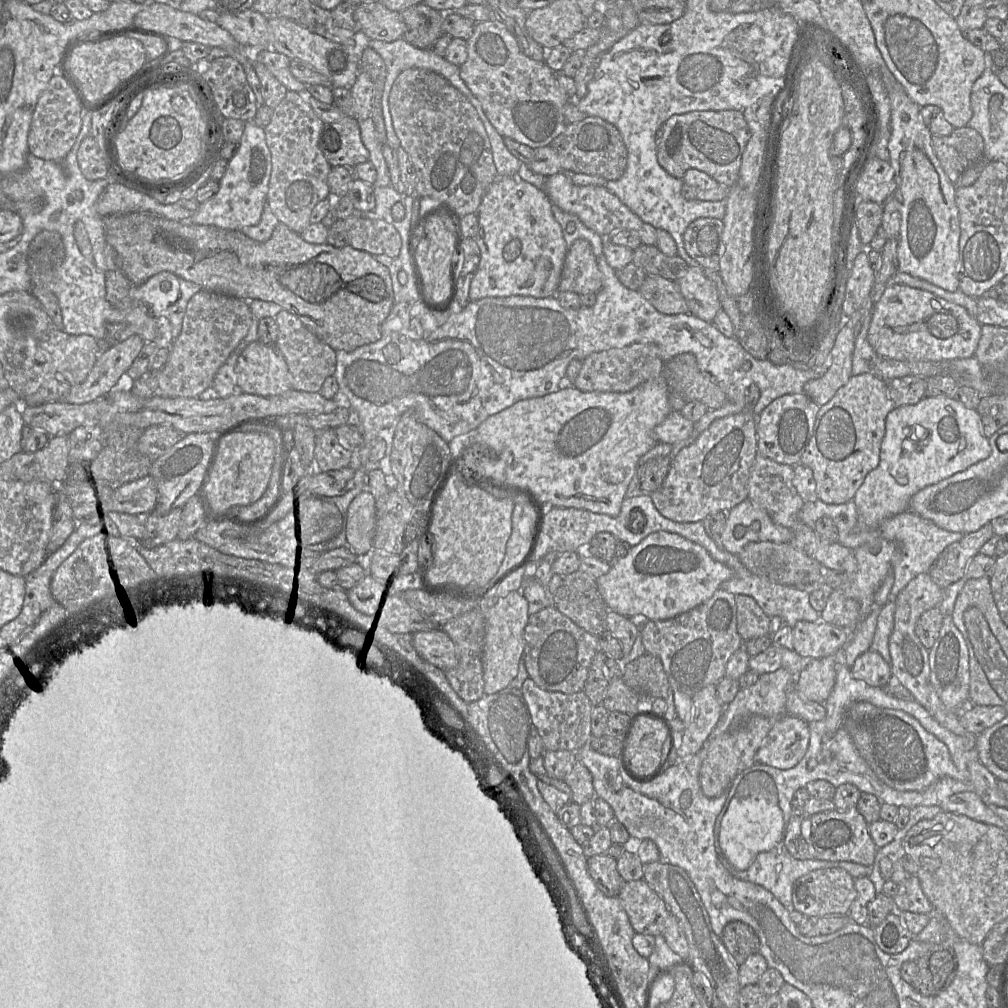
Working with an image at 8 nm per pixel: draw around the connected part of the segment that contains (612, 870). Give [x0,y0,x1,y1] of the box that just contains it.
[588,854,626,897]

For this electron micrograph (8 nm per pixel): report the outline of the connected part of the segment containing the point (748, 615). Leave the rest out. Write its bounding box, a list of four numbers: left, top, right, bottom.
[735,595,771,641]

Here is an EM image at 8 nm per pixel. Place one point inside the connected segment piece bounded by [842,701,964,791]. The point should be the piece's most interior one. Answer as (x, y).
(900, 751)

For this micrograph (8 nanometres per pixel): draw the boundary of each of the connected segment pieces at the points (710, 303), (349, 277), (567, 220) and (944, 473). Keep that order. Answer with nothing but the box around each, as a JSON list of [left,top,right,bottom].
[[677,267,721,322],[103,212,394,352],[552,204,605,263],[853,396,990,528]]

